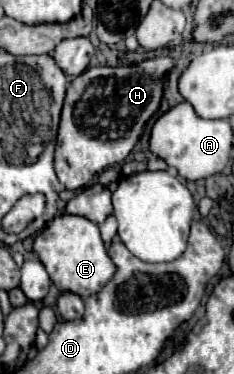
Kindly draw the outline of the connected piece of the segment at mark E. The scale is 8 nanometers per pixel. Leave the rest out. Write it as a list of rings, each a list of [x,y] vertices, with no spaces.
[[[62,213],[52,219],[50,225],[34,239],[34,253],[46,267],[52,283],[60,291],[72,291],[82,299],[88,299],[92,293],[98,293],[116,273],[116,265],[106,253],[98,225],[86,217]]]

